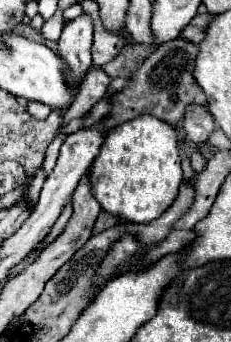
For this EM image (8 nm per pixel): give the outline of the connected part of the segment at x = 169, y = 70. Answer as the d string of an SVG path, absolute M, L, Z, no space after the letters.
M175 38L171 42L165 42L155 48L155 52L143 62L143 66L133 74L133 84L125 86L121 92L117 92L113 100L113 110L107 116L105 128L113 128L117 124L123 124L131 118L137 118L141 114L151 114L167 124L179 124L183 122L185 106L189 102L197 102L199 106L209 106L205 92L201 86L197 86L197 80L193 78L193 66L195 58L199 54L199 44L189 42L185 38Z

